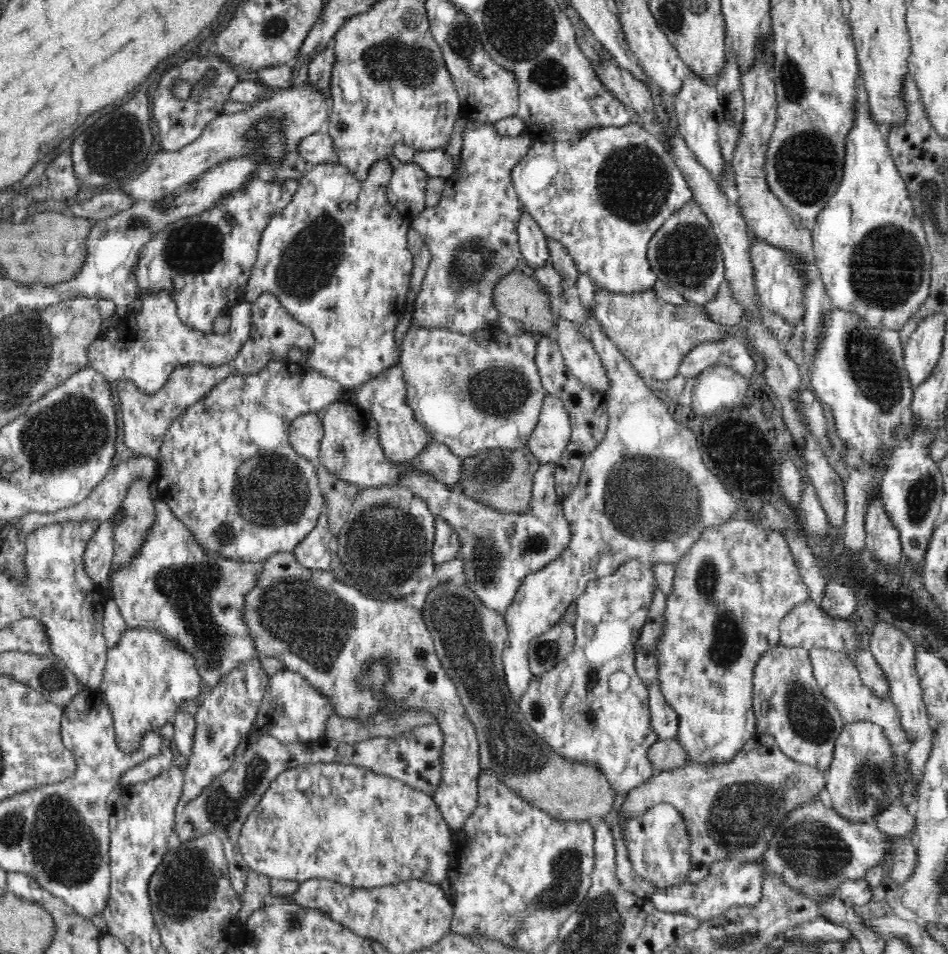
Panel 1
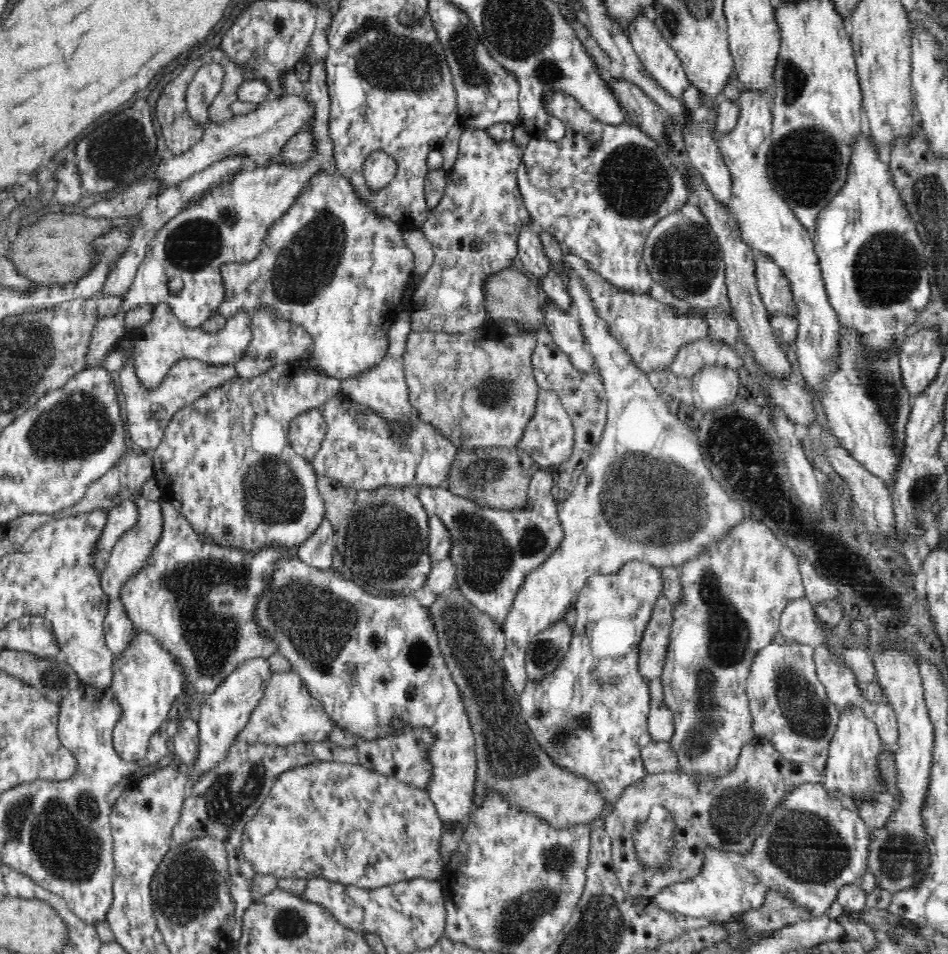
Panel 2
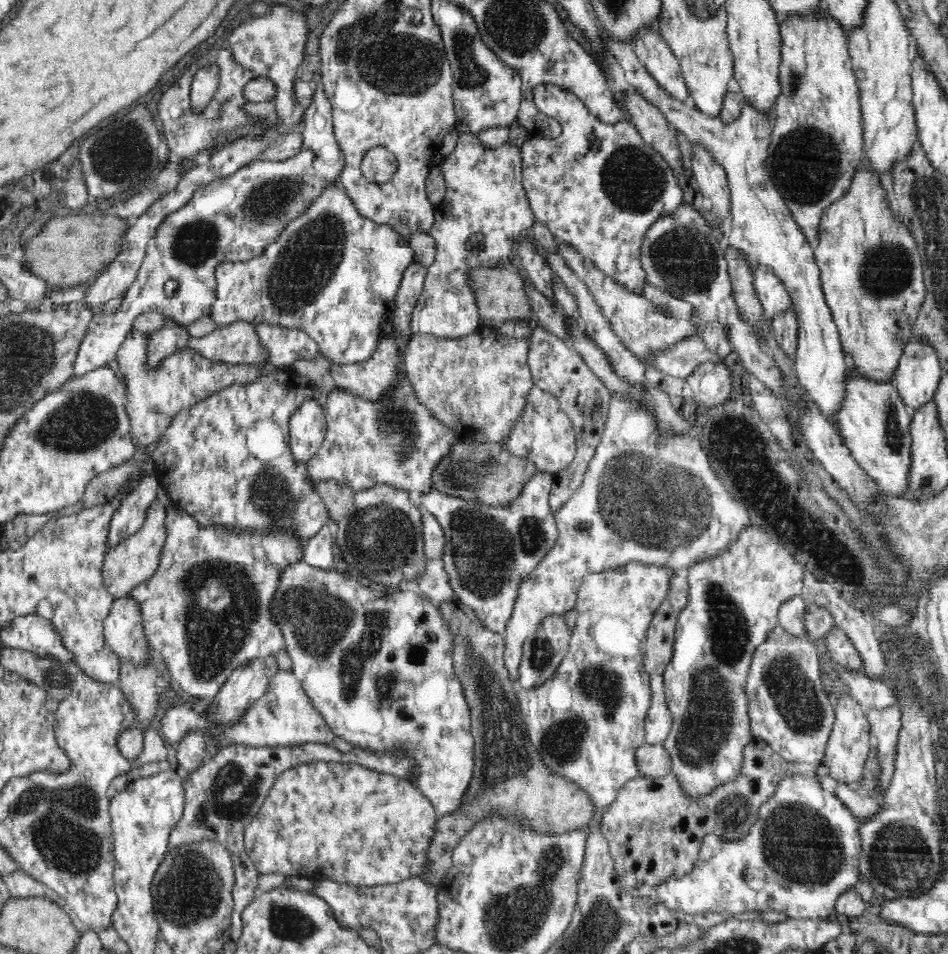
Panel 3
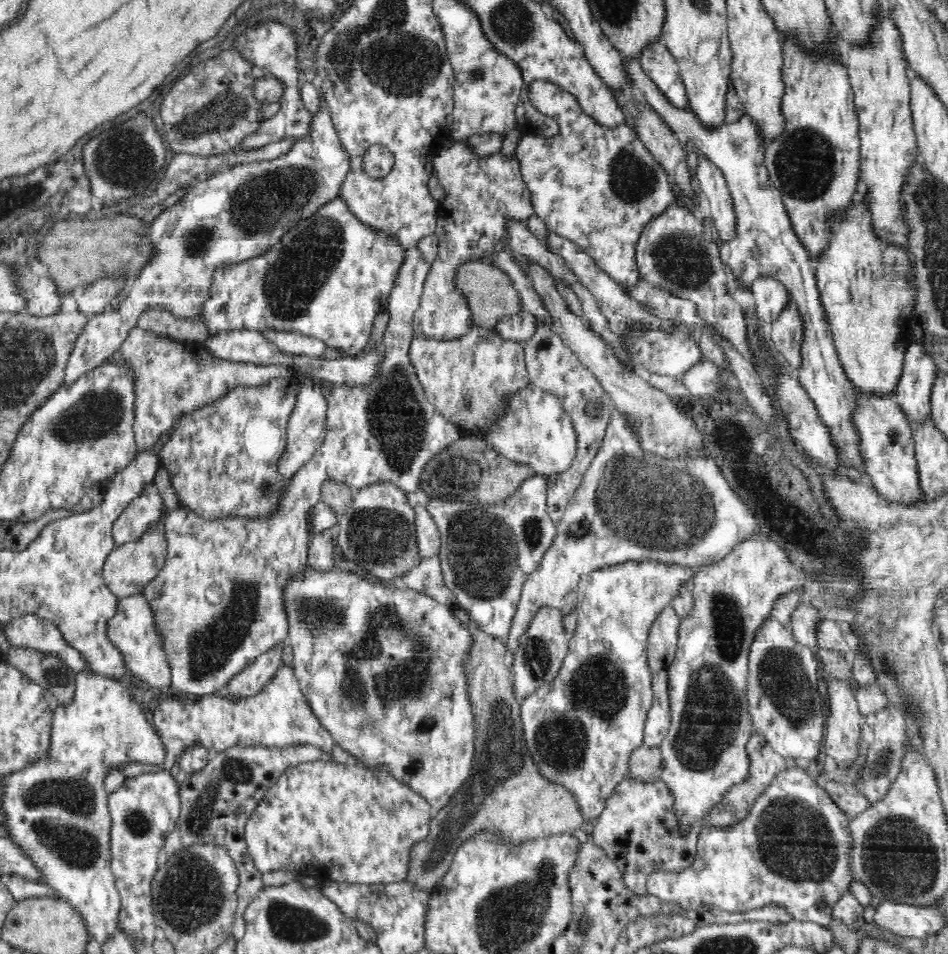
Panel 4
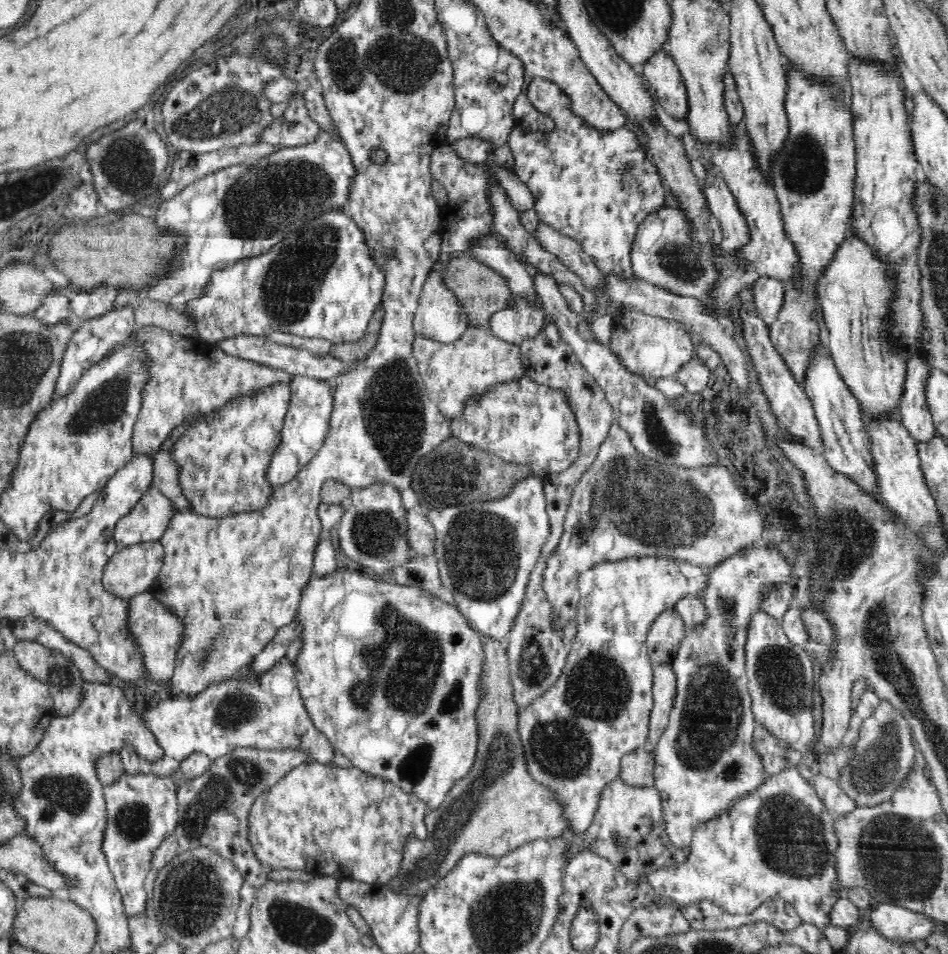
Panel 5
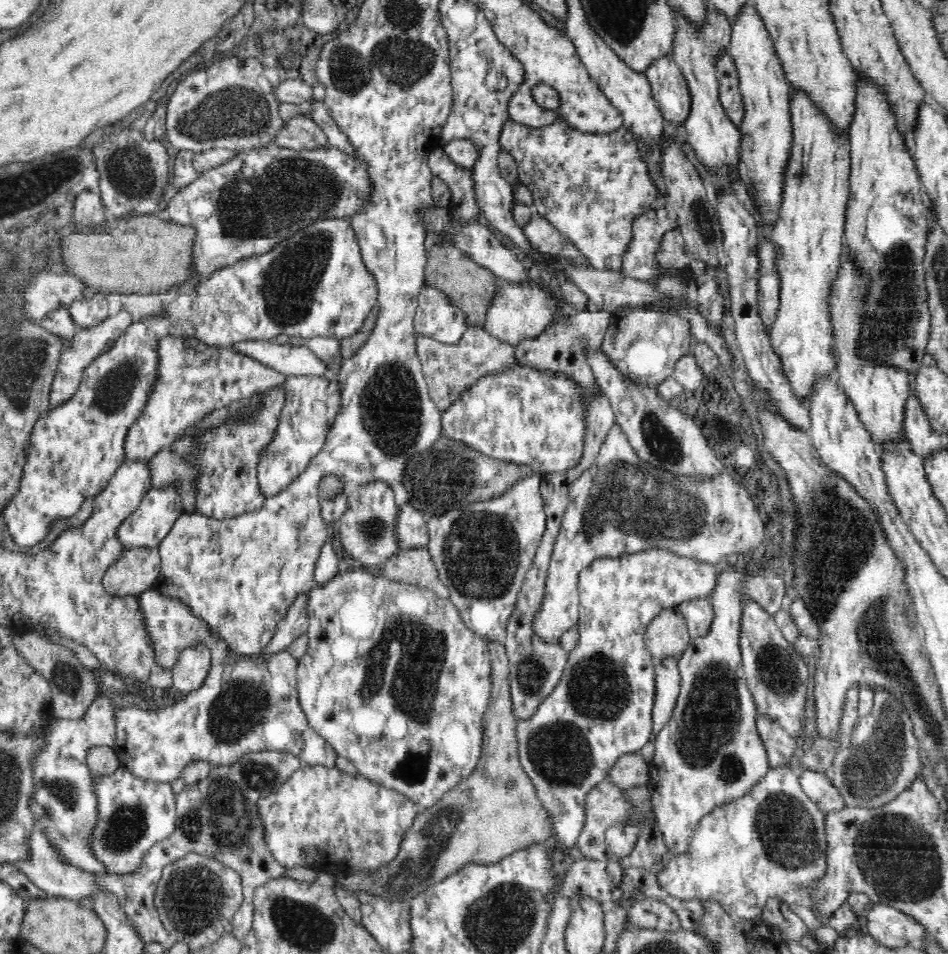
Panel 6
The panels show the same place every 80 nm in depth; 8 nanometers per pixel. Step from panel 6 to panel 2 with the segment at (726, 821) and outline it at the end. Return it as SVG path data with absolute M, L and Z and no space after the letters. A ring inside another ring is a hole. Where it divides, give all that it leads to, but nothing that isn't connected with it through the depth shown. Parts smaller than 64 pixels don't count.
M803 785L793 791L789 795L789 800L768 817L770 820L763 824L763 836L758 838L757 844L749 854L732 854L710 848L706 850L702 874L688 882L663 886L659 893L652 897L652 902L659 909L669 913L694 918L706 916L713 922L728 921L741 912L756 910L762 906L768 889L778 889L784 891L789 898L800 902L801 906L811 908L812 916L820 916L837 900L838 891L842 886L860 884L863 874L868 869L874 829L867 826L858 811L846 809L843 802L830 797L823 786Z

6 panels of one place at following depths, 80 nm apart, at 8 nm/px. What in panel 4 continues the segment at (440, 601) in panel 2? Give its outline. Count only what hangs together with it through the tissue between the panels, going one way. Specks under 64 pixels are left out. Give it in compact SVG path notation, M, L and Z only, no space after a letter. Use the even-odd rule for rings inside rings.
M458 604L450 606L450 611L471 635L471 645L461 667L473 712L475 755L470 779L450 805L433 815L430 835L410 854L412 860L406 881L431 890L437 890L450 868L454 851L474 832L493 830L503 834L508 842L520 844L528 838L574 833L585 822L577 795L565 784L557 784L543 776L534 755L528 750L520 701L510 684L512 670L505 665L502 638L480 629L470 613Z

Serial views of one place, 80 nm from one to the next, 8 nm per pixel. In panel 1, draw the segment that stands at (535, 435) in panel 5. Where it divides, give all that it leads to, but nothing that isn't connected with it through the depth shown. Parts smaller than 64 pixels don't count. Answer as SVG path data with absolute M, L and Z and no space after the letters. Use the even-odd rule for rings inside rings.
M548 393L542 406L538 426L534 428L527 448L540 459L540 462L558 464L561 454L570 442L570 426L569 416L562 406L562 401L551 397Z

